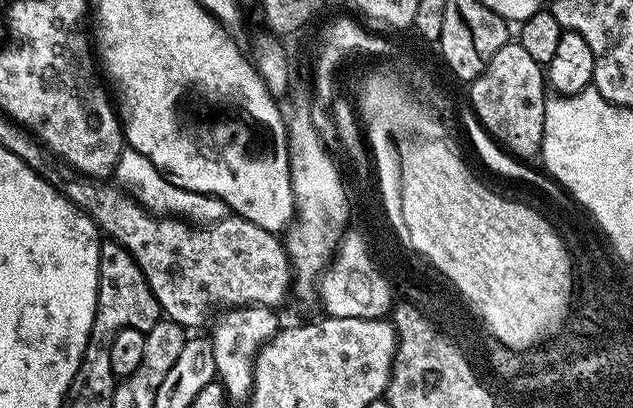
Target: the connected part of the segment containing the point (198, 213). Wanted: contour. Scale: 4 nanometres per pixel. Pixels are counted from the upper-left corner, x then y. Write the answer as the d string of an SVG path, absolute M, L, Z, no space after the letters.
M128 146L122 147L117 159L115 180L134 200L138 200L147 211L163 216L175 216L193 226L214 224L223 217L230 215L228 206L217 196L187 190L183 186L179 186L168 176L164 176L146 156L139 154L139 150Z

